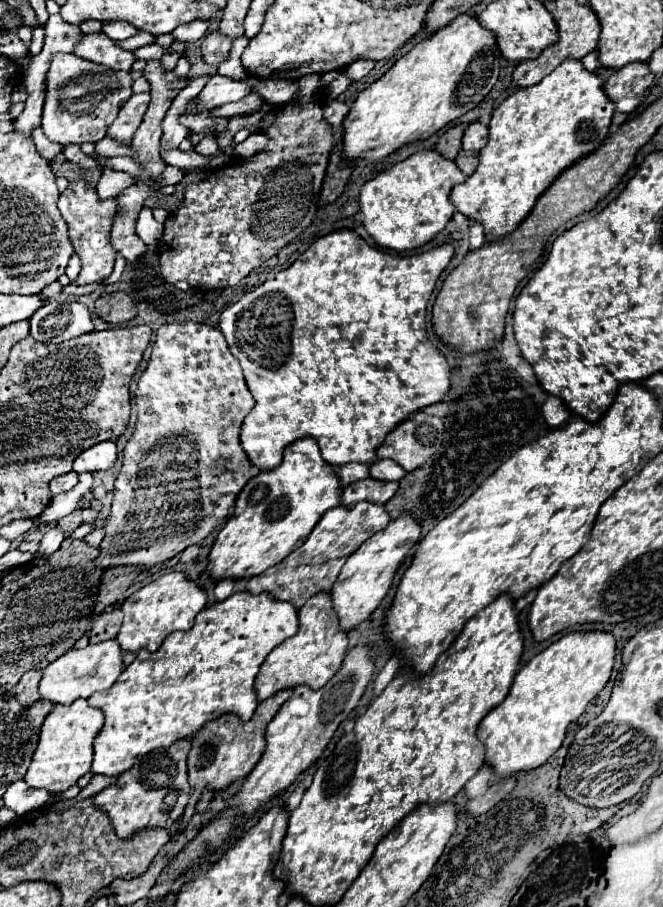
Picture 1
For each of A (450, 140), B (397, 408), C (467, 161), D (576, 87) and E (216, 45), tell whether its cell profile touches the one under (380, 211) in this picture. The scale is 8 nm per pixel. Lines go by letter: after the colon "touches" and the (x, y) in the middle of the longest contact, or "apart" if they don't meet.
A: touches (443, 155)
B: touches (392, 251)
C: touches (459, 168)
D: touches (450, 193)
E: apart

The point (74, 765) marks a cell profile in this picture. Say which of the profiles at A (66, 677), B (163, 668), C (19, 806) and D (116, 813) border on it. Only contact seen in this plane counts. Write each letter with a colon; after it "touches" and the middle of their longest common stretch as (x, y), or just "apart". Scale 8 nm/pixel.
A: touches (71, 702)
B: touches (98, 730)
C: touches (37, 787)
D: apart

